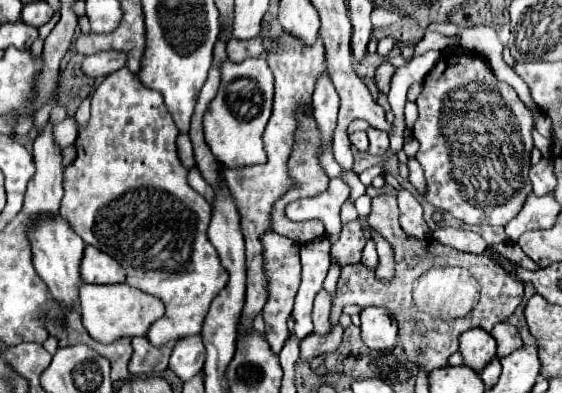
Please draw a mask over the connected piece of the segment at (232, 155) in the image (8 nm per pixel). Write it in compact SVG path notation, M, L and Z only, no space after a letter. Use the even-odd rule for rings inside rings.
M248 58L246 62L238 64L224 60L220 64L220 74L222 74L220 90L204 114L206 144L218 158L218 162L226 168L264 164L266 152L262 144L262 132L272 114L272 98L274 98L272 70L264 58ZM234 82L236 82L236 98L234 98Z

